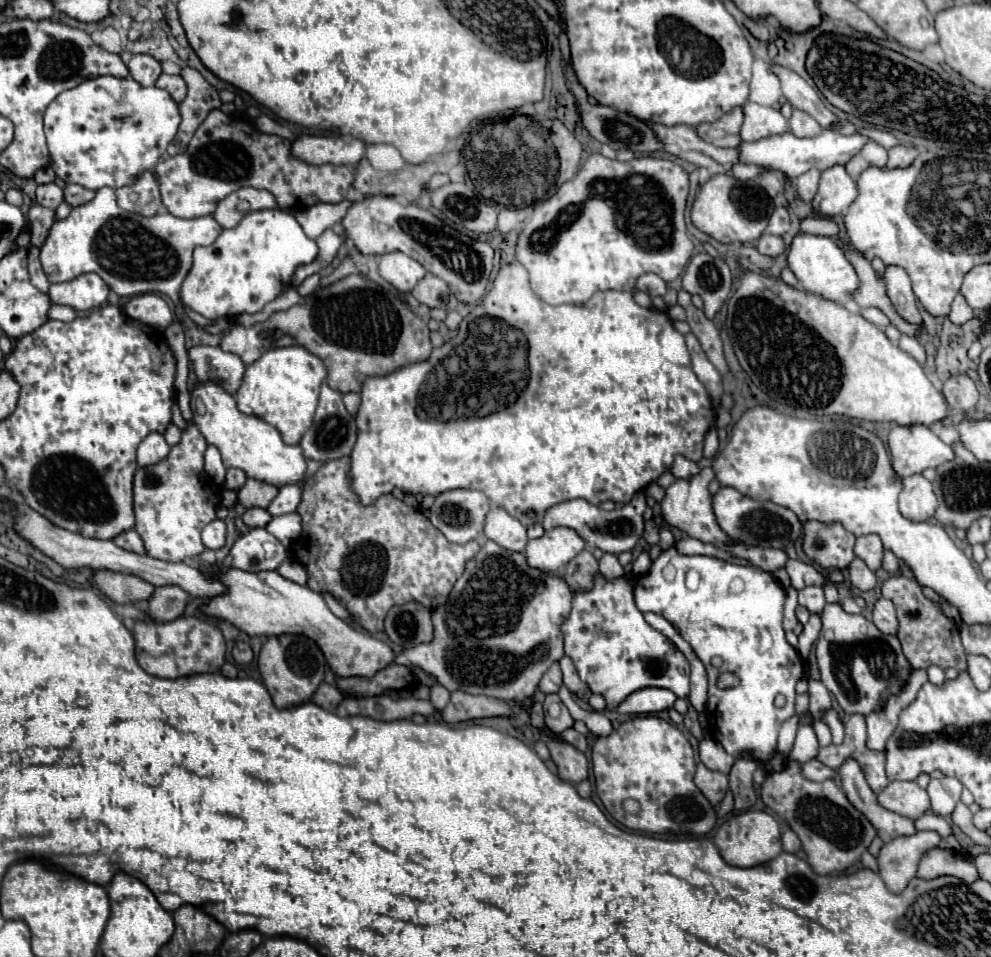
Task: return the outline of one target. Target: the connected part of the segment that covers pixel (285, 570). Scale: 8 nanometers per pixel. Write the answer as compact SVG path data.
M284 562L278 568L278 574L296 582L296 584L302 584L302 586L306 586L306 582L308 582L308 572L300 562Z

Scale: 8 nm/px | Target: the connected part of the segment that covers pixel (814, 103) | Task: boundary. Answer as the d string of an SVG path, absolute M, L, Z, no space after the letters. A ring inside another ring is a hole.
M774 66L772 70L780 78L784 96L796 110L810 114L824 130L830 130L836 122L840 122L840 118L824 106L816 88L812 88L808 82L804 82L800 76L796 76L792 70L786 70L780 66Z

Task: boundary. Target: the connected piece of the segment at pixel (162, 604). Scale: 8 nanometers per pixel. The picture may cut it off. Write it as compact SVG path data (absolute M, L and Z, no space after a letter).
M158 586L148 598L148 614L158 622L176 620L190 596L180 586Z

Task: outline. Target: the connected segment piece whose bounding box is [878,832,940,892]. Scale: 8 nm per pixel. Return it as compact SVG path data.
M918 832L916 836L900 836L886 842L878 854L878 868L884 884L892 892L902 892L916 876L922 854L938 846L940 836L936 832Z

